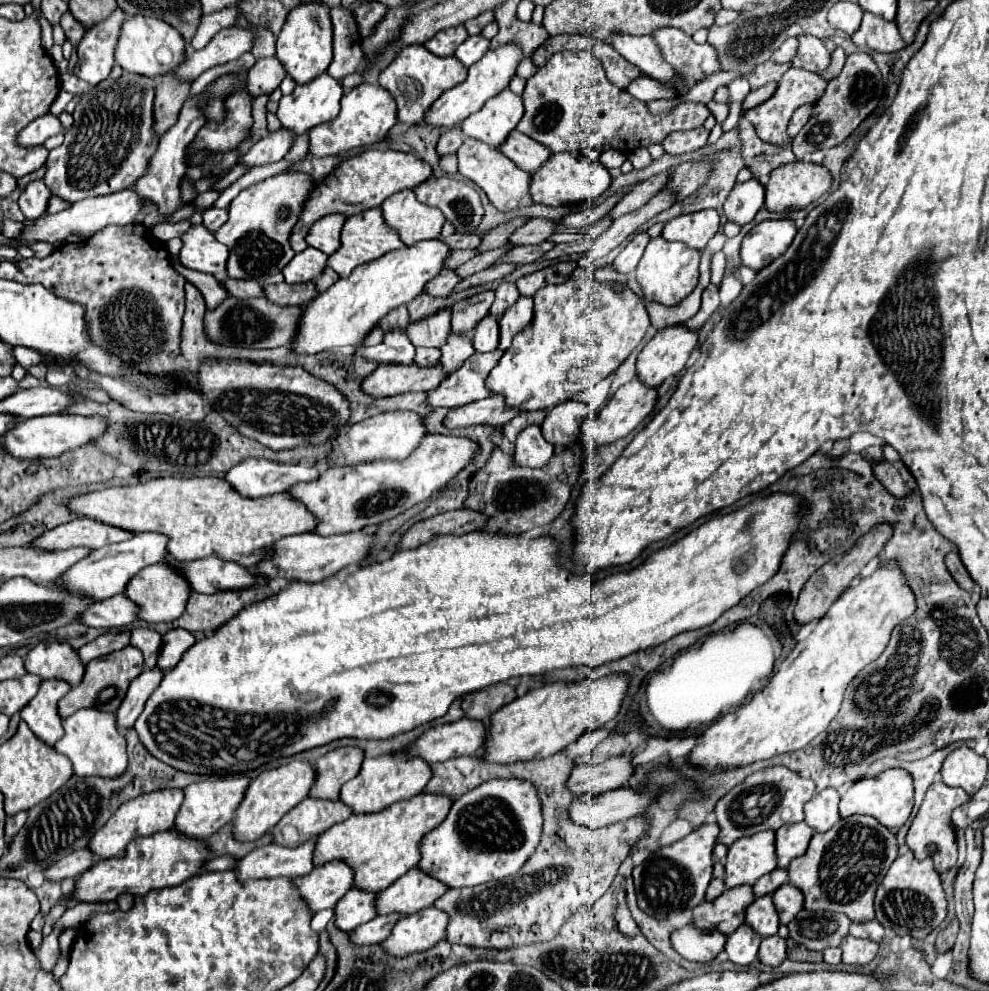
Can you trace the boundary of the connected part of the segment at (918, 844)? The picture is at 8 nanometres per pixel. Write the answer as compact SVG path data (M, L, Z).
M934 782L924 796L924 802L916 814L916 818L910 824L910 830L906 834L906 844L908 848L914 852L914 856L918 860L924 858L932 858L934 860L934 868L938 872L946 872L956 864L958 858L958 846L956 846L956 834L954 834L954 826L950 822L950 814L962 806L964 802L968 802L968 794L960 788L952 788L946 786L944 782Z

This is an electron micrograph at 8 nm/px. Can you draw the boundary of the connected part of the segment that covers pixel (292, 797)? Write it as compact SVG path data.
M292 760L280 768L264 770L262 774L258 774L252 780L252 784L248 786L248 792L232 820L236 840L240 840L240 842L256 840L262 834L266 834L270 828L274 828L278 824L278 820L290 808L294 808L298 802L302 802L308 796L314 782L316 782L316 770L308 760Z

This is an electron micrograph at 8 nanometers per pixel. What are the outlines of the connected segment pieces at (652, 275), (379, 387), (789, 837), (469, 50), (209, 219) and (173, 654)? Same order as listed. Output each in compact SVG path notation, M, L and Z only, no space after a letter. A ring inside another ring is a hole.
M652 238L636 268L636 280L644 292L646 302L658 302L666 306L678 304L692 292L699 278L701 251L692 250L680 242L666 242L664 238Z
M380 364L374 374L364 378L364 392L386 398L402 392L428 392L434 390L448 374L442 364L416 366L412 364Z
M806 822L784 824L776 830L776 856L778 866L788 868L788 862L796 856L802 856L808 848L814 830Z
M468 36L466 42L462 42L458 48L456 48L456 58L468 68L472 66L476 60L480 60L484 56L484 52L488 50L490 46L490 40L486 40L484 36Z
M208 208L202 216L204 216L204 226L206 226L210 232L216 232L216 230L228 220L228 210Z
M174 628L174 630L168 630L164 636L162 636L162 650L160 650L160 656L158 656L158 664L156 668L168 672L172 670L178 660L182 658L182 654L196 642L196 638L188 632L188 630L182 630L182 628Z

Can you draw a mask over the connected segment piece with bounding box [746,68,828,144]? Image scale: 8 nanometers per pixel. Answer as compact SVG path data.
M790 68L790 72L784 72L784 76L780 78L776 92L766 102L762 102L760 106L750 108L746 112L748 114L748 120L756 126L756 132L758 132L758 136L762 140L772 142L772 144L788 144L790 138L786 136L786 126L788 126L790 116L794 114L794 110L798 106L816 102L816 98L820 98L820 94L824 94L826 86L828 84L818 74L814 74L814 72L804 72L800 68Z

